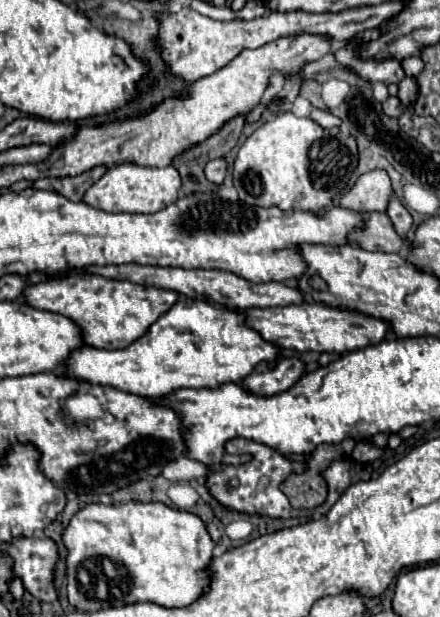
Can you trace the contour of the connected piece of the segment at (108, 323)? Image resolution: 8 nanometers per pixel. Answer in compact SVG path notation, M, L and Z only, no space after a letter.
M70 274L50 276L44 282L30 284L24 288L22 298L32 308L58 312L74 320L86 346L116 350L126 348L138 340L138 336L142 336L146 328L178 300L178 294L162 288L132 284L128 280L110 280L94 274Z

